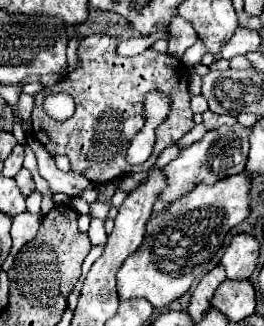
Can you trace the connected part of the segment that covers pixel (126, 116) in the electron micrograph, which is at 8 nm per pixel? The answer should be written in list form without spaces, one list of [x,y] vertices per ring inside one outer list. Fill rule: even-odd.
[[[95,34],[87,36],[81,42],[79,58],[81,68],[67,74],[63,82],[59,82],[55,88],[45,88],[35,94],[35,108],[31,114],[33,122],[33,134],[39,138],[39,142],[55,156],[65,154],[71,160],[71,170],[77,170],[85,174],[91,182],[111,182],[115,178],[121,178],[131,172],[145,172],[155,162],[157,156],[171,144],[177,144],[193,126],[193,112],[191,112],[191,94],[187,90],[189,86],[189,74],[183,62],[169,54],[159,54],[153,48],[147,48],[141,54],[135,54],[131,58],[117,54],[117,38],[107,34]],[[151,90],[161,90],[171,98],[171,112],[163,120],[161,126],[157,126],[157,140],[153,148],[153,154],[147,162],[139,165],[127,164],[125,160],[125,148],[129,146],[131,138],[143,128],[145,124],[145,96]],[[53,92],[67,92],[75,100],[75,114],[65,120],[53,120],[43,110],[45,96]]]

